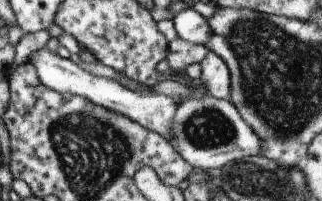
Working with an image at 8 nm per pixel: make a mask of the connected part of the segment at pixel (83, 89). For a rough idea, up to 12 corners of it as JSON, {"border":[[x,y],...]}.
{"border":[[47,47],[29,58],[44,86],[84,96],[172,141],[175,98],[138,94]]}

